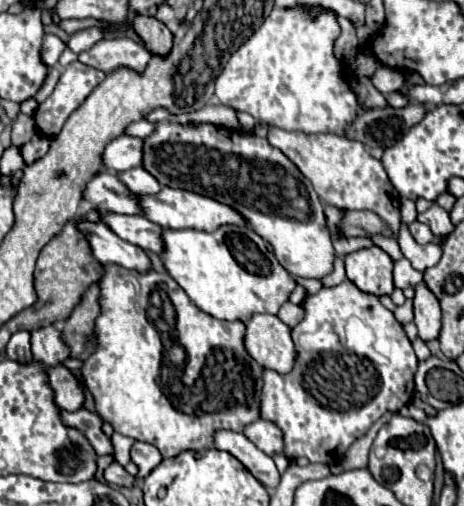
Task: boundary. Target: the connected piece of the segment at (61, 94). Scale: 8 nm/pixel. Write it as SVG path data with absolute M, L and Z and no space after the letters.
M81 61L67 65L57 81L53 93L37 107L37 131L45 137L55 137L65 125L67 117L89 97L89 93L105 79L105 73Z

